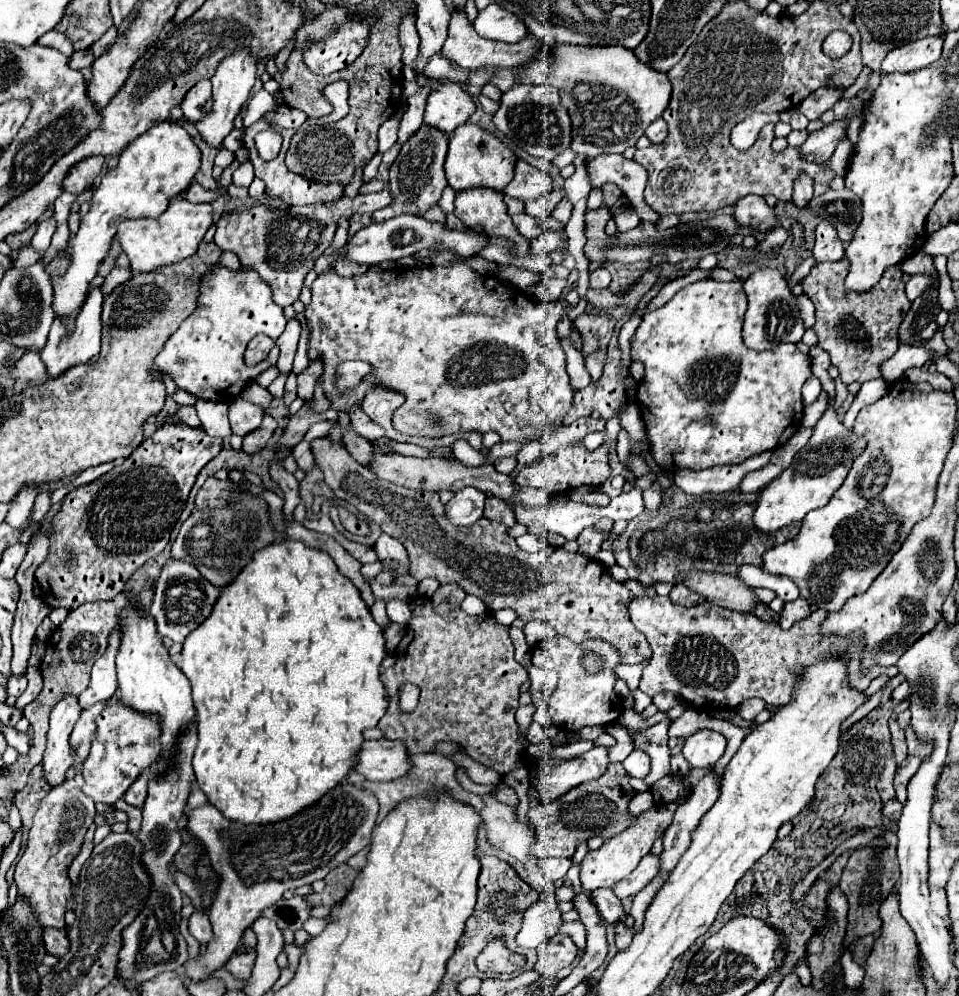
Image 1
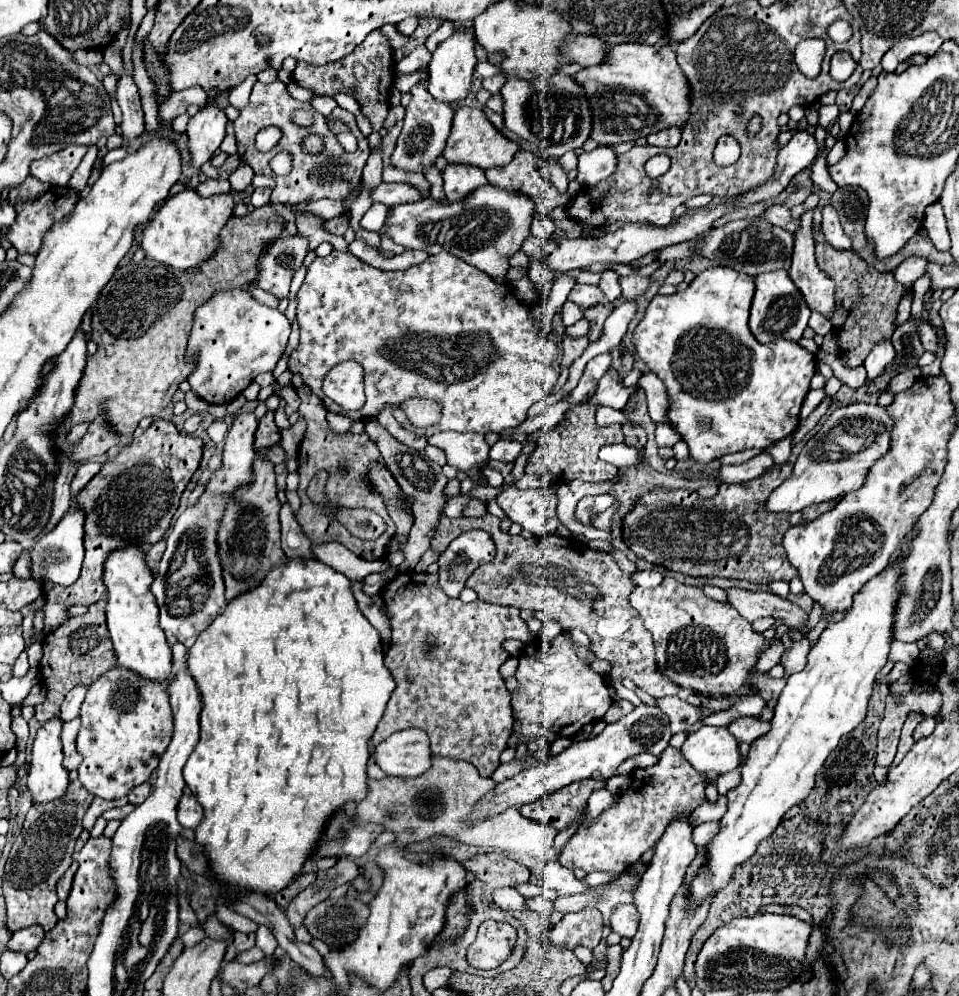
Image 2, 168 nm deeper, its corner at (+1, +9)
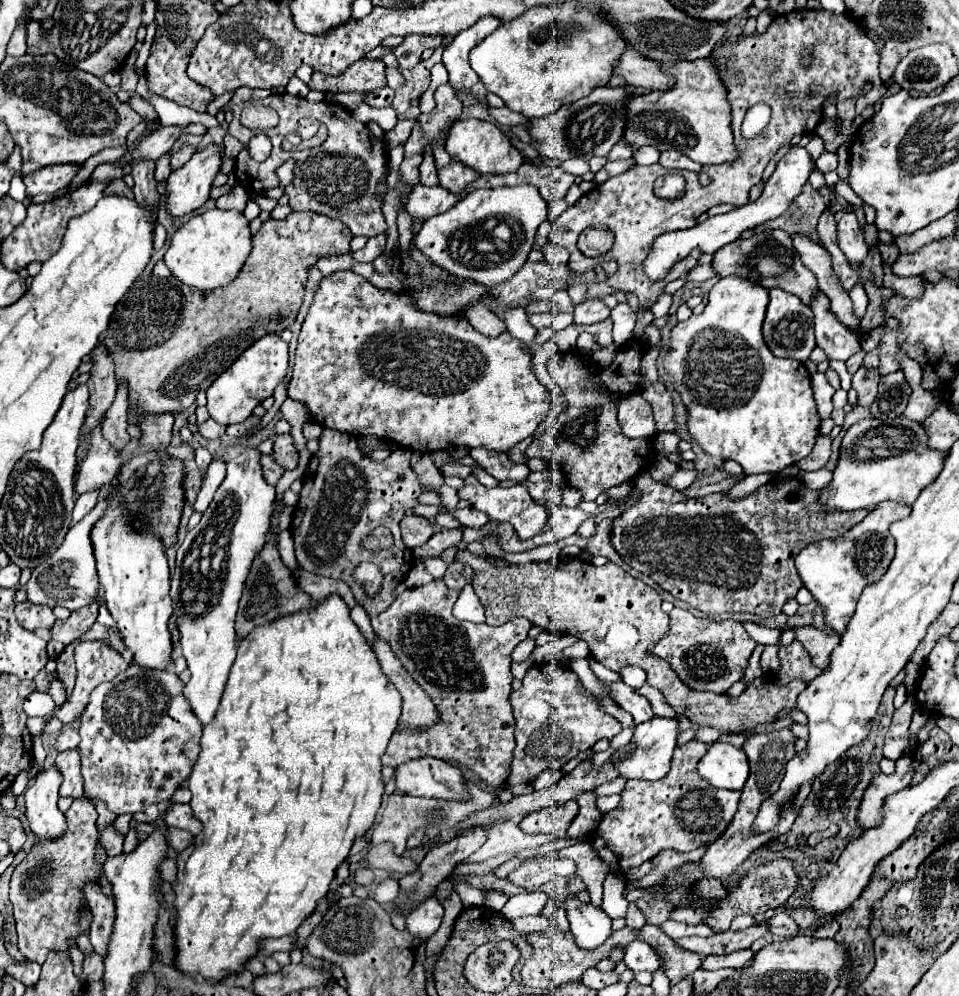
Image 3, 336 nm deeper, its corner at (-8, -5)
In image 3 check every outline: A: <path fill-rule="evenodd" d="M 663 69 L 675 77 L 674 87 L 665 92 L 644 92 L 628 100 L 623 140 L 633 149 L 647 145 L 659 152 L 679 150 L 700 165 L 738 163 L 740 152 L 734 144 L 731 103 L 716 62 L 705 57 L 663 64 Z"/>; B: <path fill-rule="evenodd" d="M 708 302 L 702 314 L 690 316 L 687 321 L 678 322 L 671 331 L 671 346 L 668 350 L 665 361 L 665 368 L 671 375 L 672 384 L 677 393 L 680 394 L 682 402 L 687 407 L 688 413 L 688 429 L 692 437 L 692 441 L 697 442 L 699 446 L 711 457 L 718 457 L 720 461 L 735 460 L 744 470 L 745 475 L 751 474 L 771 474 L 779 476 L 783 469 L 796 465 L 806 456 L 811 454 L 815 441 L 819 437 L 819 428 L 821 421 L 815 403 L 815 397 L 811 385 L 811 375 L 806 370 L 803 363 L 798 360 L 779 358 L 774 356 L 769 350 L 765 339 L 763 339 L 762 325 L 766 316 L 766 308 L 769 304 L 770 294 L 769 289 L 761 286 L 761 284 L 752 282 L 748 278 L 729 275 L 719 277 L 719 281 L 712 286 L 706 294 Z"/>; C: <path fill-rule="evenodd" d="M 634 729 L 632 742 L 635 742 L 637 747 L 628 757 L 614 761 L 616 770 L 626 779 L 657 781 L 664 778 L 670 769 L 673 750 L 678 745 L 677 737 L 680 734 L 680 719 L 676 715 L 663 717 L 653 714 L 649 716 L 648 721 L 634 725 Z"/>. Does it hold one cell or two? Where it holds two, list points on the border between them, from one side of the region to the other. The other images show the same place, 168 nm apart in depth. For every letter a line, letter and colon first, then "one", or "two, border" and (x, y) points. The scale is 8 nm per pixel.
A: one
B: one
C: one

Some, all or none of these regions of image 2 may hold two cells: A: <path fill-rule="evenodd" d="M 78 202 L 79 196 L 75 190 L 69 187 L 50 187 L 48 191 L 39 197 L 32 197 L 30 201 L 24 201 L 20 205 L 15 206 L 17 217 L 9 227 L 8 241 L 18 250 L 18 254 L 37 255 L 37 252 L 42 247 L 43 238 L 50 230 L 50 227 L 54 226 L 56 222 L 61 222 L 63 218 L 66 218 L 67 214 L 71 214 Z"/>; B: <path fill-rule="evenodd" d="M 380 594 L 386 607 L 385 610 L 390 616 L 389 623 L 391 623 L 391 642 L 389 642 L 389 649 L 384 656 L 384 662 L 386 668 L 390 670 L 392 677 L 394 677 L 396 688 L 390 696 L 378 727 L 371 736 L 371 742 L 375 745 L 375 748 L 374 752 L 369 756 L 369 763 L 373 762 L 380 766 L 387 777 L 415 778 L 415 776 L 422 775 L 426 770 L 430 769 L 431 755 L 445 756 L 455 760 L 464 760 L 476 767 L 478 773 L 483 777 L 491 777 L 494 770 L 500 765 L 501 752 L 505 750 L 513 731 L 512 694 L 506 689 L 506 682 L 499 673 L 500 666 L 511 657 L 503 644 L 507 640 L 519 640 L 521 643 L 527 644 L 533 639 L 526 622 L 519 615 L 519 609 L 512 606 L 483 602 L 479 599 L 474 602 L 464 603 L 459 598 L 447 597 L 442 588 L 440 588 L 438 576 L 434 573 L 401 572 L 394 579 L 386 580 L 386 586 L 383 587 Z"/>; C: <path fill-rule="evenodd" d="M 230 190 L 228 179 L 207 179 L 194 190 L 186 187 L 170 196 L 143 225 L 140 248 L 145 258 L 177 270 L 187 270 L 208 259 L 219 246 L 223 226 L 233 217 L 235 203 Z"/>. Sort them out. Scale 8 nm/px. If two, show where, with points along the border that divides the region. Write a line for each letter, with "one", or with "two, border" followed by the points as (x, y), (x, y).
A: one
B: two, border (375, 745), (390, 733), (412, 726), (418, 727), (427, 735), (431, 754)
C: two, border (194, 191), (202, 196), (223, 192), (228, 193)

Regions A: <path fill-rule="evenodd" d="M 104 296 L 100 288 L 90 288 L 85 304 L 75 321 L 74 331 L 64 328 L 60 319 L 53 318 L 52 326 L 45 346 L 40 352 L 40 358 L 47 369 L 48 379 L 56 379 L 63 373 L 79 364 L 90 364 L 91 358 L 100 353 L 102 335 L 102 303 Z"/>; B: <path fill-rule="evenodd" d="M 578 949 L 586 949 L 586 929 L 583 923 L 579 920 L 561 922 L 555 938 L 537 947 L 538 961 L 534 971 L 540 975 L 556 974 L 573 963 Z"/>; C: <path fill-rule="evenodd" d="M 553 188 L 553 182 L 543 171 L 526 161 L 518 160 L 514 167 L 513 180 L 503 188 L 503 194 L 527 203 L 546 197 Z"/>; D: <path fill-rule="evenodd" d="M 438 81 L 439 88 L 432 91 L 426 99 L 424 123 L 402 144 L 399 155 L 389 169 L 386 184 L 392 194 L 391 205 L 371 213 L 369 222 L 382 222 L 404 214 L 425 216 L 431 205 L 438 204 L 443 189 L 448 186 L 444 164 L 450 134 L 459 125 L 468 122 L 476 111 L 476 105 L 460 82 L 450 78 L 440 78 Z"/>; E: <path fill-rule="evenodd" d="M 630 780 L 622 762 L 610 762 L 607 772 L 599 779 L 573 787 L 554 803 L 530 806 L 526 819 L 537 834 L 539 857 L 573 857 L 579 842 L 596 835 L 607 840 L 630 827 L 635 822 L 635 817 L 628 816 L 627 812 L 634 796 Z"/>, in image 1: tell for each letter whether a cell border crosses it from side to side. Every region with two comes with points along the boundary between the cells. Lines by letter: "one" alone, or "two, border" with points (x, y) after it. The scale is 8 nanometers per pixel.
A: one
B: two, border (558, 934), (566, 934), (578, 948)
C: one
D: two, border (424, 122), (442, 133), (449, 134)
E: one

